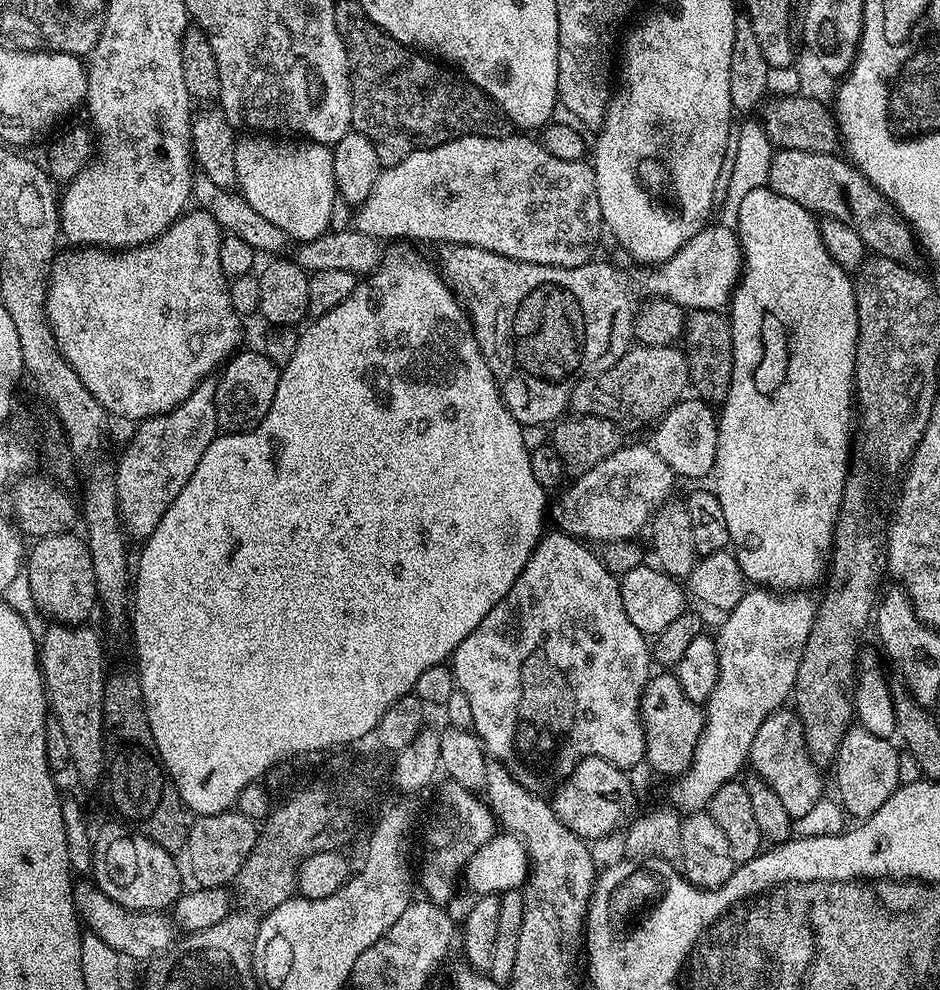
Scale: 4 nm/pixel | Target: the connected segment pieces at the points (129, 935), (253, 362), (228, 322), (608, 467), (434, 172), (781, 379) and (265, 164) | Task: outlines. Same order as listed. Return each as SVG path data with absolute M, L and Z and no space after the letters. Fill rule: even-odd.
M92 882L77 883L74 895L76 910L83 927L89 932L98 934L98 938L102 938L108 946L114 946L114 950L119 952L121 957L128 959L129 956L132 960L151 962L157 956L164 955L169 948L173 947L174 941L177 939L177 929L169 917L169 921L167 920L164 912L132 912L129 908L123 908L121 904L110 899Z
M263 351L235 353L223 365L216 386L216 422L219 431L224 434L239 434L257 428L266 418L278 390L281 369L270 360Z
M203 210L185 211L184 215L180 219L175 220L174 223L168 227L168 229L159 236L157 240L151 240L148 244L142 245L140 248L126 248L123 250L105 250L103 248L93 248L91 246L80 246L75 250L68 250L72 252L61 251L59 255L52 261L52 266L48 274L46 281L46 287L48 290L48 297L44 303L44 313L48 316L48 325L52 328L52 333L56 339L56 344L60 347L60 353L66 358L66 362L71 368L76 371L78 378L82 378L82 382L86 386L86 390L90 390L90 394L94 394L94 398L100 403L101 409L106 413L113 412L116 416L129 416L132 422L139 422L141 420L148 419L149 416L157 416L163 412L169 412L171 408L177 408L179 404L186 398L190 398L192 391L198 387L203 380L209 379L213 374L241 347L240 344L240 324L242 324L242 317L236 313L234 306L230 302L230 294L228 293L228 286L230 283L229 277L224 275L224 267L222 266L222 258L218 258L218 250L220 249L220 238L222 235L222 229L220 223L211 216L210 213Z
M644 444L622 446L610 458L602 458L594 470L575 477L567 485L568 493L556 508L555 527L559 531L575 536L577 540L607 542L631 540L649 527L656 509L669 499L674 473L655 447Z
M497 134L495 136L459 136L457 140L451 140L445 144L439 144L433 148L423 148L417 152L412 152L402 162L385 167L381 171L378 182L374 182L374 190L370 190L370 198L366 198L366 202L362 202L355 209L356 221L354 221L354 227L357 232L366 234L367 236L374 236L381 242L387 242L387 240L441 240L441 245L447 246L450 244L468 244L471 248L481 248L482 250L490 250L494 254L502 254L506 258L511 260L521 260L522 262L530 262L531 264L541 264L542 266L554 266L555 268L573 268L574 266L582 266L589 263L593 259L592 251L596 248L596 243L600 240L600 228L602 232L602 225L604 219L602 218L602 206L598 206L598 186L596 185L596 170L591 163L584 160L575 160L574 162L562 162L562 158L554 158L554 154L550 154L545 150L543 143L537 142L536 144L532 140L527 140L527 135L516 134L520 136L504 136L505 134Z
M767 186L751 190L750 194L742 199L735 231L740 238L740 247L744 249L744 266L739 285L730 301L734 374L728 397L724 399L718 412L714 491L718 502L722 502L722 514L726 514L730 548L737 558L744 578L748 582L755 582L765 590L791 594L801 590L812 590L816 583L819 585L825 579L832 554L832 537L836 530L836 520L840 516L844 483L850 471L850 441L854 436L856 343L858 342L856 290L853 277L845 272L842 266L838 266L838 262L834 262L834 258L826 250L820 237L820 220L798 202L772 192Z
M244 134L237 139L234 150L234 162L236 163L236 183L239 195L244 201L266 222L274 222L274 226L282 226L286 234L296 242L313 240L329 231L332 220L332 211L338 205L336 183L334 182L334 158L332 148L327 144L315 142L300 142L295 144L292 140L272 140L268 134Z

